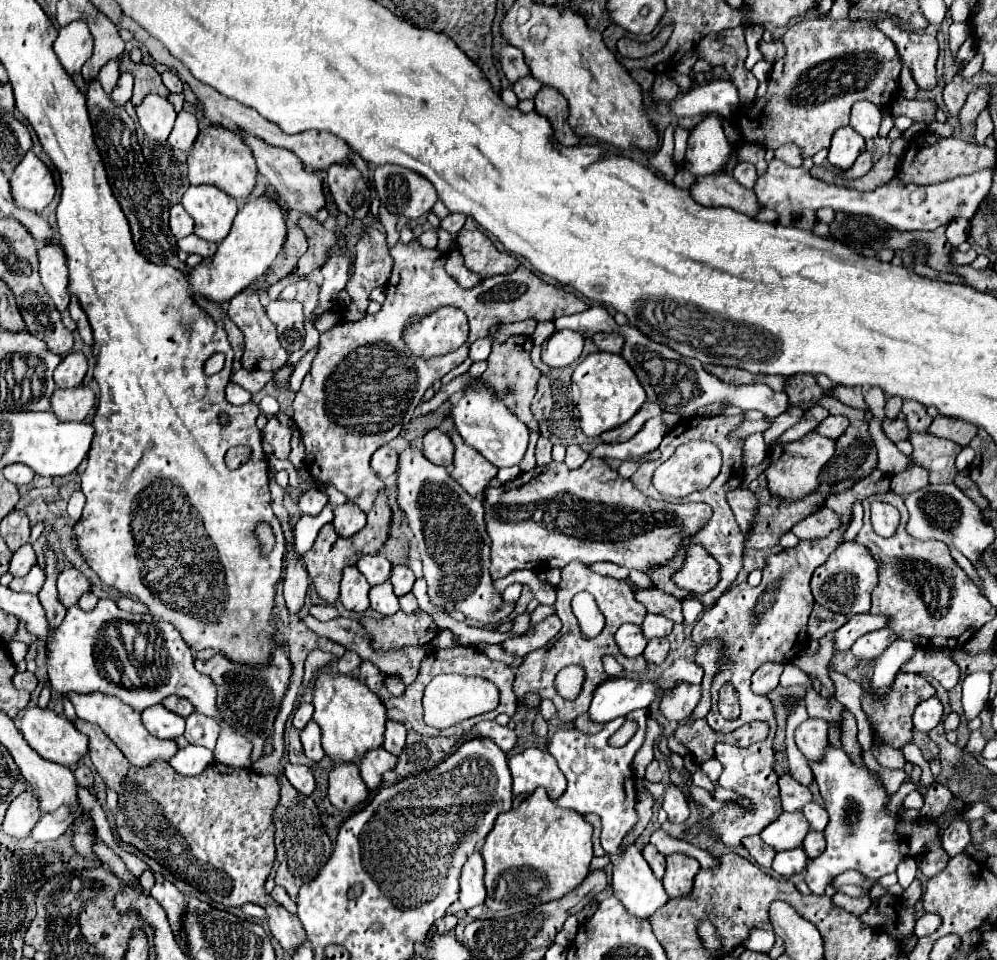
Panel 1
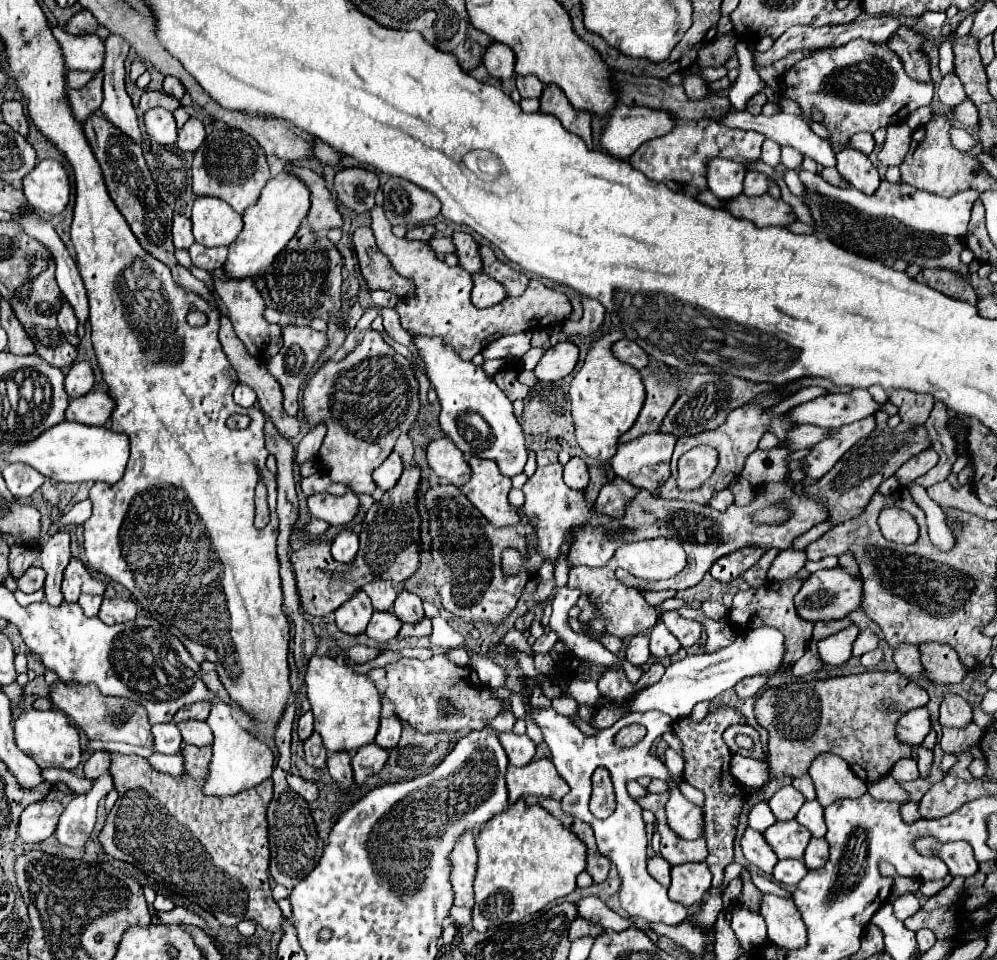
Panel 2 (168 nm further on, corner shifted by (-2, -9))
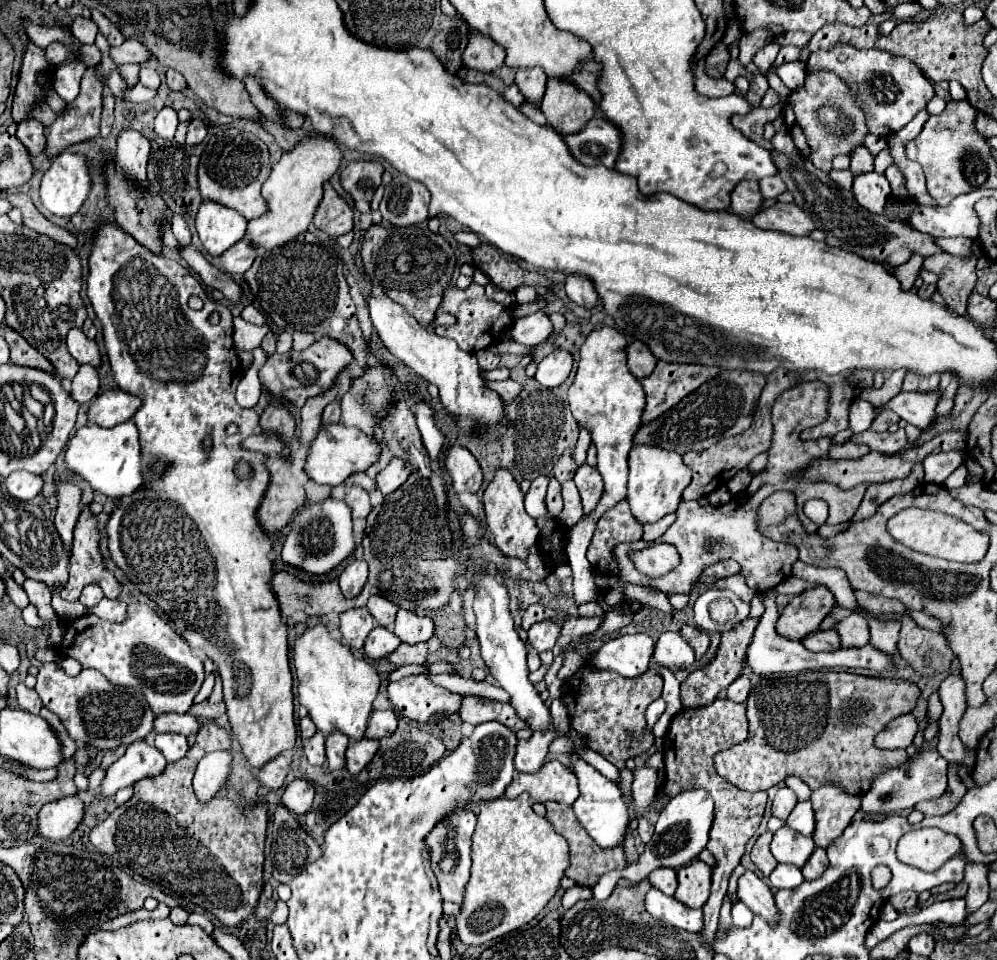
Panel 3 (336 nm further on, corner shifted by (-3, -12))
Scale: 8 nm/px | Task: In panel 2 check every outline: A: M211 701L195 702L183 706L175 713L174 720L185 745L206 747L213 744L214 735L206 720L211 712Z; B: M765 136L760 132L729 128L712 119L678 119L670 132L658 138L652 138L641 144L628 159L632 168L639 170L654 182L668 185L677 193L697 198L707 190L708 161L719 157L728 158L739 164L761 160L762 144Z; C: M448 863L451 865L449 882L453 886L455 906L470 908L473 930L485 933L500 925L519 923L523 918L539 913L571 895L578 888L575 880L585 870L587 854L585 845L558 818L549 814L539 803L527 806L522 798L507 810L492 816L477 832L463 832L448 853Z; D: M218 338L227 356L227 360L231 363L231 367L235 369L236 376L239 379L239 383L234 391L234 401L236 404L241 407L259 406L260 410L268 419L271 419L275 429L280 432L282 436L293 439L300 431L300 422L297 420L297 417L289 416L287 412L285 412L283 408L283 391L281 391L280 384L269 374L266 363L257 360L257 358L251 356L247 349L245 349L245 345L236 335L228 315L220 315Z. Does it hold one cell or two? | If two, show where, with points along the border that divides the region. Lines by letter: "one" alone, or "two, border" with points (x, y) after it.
A: two, border (205, 721), (184, 719), (176, 723)
B: one
C: two, border (475, 832), (474, 848), (477, 856), (472, 880), (474, 903), (471, 909)
D: two, border (239, 383), (246, 383), (254, 391), (257, 404)

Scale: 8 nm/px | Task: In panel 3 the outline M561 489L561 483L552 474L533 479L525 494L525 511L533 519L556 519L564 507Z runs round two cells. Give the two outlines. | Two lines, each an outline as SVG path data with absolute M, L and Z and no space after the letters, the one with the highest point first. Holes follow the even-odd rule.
M552 474L548 475L548 488L546 490L546 506L548 507L548 511L553 518L557 518L558 513L562 511L562 507L564 501L562 501L562 486L561 483L558 482L558 479L553 477Z
M539 476L539 478L533 479L528 492L525 494L525 511L533 519L553 519L546 506L548 480L548 476Z

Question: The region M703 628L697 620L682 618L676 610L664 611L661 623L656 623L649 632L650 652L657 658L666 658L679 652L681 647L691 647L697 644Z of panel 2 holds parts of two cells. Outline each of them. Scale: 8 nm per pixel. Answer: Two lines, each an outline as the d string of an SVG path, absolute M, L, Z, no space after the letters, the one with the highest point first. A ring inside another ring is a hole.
M676 610L664 611L662 621L683 648L697 644L704 628L697 620L682 618Z
M663 621L656 623L649 632L650 652L657 658L666 658L679 652L681 643L666 628Z

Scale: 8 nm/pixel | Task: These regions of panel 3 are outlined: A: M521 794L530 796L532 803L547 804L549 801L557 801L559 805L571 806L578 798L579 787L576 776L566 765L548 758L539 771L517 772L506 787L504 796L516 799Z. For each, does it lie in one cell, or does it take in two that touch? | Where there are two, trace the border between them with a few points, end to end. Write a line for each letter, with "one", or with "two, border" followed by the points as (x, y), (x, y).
A: one

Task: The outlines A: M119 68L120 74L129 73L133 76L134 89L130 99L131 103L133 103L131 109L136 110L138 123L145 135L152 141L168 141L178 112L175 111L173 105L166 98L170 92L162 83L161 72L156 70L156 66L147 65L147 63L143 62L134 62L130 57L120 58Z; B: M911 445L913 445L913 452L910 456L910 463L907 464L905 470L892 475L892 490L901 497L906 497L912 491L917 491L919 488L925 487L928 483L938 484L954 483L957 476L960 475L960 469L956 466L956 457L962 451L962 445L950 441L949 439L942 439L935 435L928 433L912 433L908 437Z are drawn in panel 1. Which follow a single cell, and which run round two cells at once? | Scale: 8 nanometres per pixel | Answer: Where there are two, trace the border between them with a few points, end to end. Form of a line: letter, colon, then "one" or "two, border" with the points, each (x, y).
A: two, border (165, 98), (151, 92), (134, 108)
B: two, border (910, 460), (925, 469), (928, 473), (929, 482)

